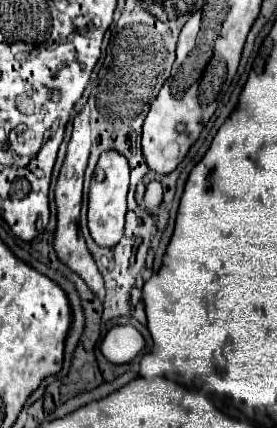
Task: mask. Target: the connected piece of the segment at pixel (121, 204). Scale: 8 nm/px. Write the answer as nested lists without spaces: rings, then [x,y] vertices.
[[[116,150],[102,152],[94,176],[90,180],[90,192],[88,192],[88,228],[92,238],[98,246],[112,248],[118,244],[124,232],[124,214],[126,214],[126,194],[128,194],[128,176],[130,166],[126,156],[122,156]]]

